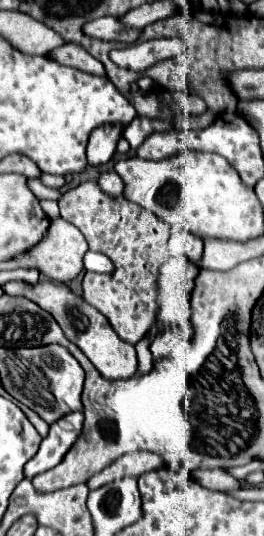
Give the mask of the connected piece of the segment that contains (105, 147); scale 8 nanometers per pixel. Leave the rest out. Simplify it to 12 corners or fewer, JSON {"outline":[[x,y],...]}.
{"outline":[[94,129],[88,139],[88,163],[104,165],[116,153],[120,133]]}

